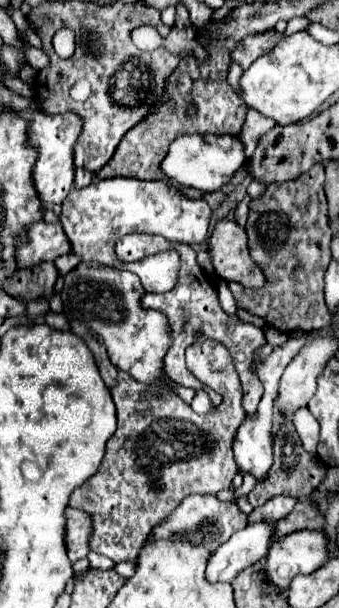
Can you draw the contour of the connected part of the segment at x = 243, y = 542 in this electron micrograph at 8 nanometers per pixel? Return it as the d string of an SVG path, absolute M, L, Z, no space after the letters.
M266 522L250 524L238 530L226 544L222 544L208 560L208 582L232 582L238 572L250 568L268 554L274 526Z

